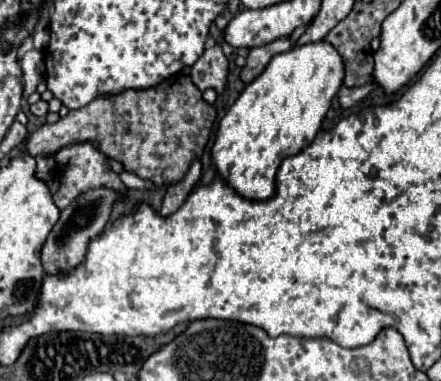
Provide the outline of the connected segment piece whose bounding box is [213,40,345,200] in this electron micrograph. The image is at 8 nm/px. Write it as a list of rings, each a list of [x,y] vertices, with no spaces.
[[[327,40],[293,46],[291,50],[273,56],[263,74],[243,90],[243,94],[235,100],[235,104],[219,122],[217,138],[213,144],[213,164],[217,168],[217,174],[249,200],[271,198],[275,192],[275,174],[279,164],[283,162],[283,158],[299,154],[313,142],[331,106],[331,100],[343,86],[343,80],[345,80],[343,56]]]

